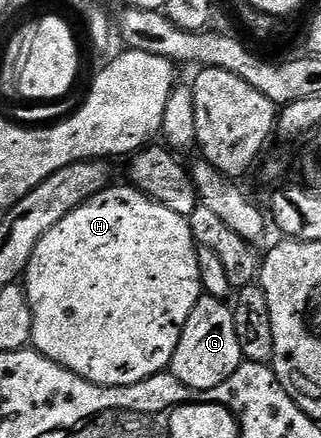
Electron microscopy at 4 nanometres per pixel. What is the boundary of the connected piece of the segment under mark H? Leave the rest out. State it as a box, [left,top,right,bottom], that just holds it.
[21,184,204,385]

